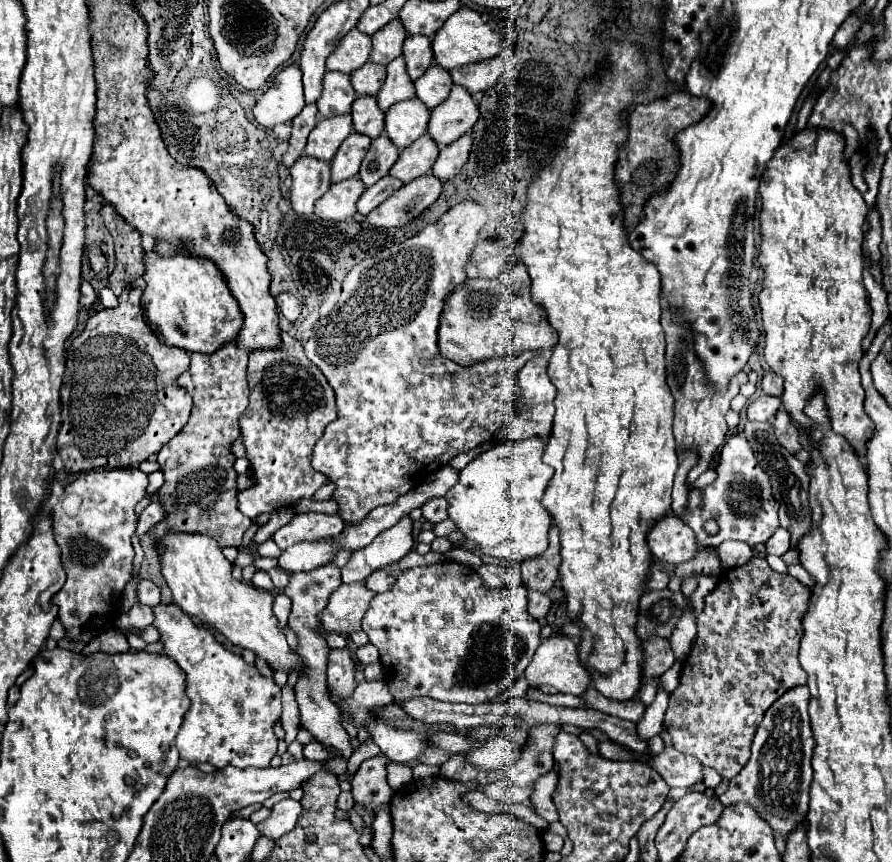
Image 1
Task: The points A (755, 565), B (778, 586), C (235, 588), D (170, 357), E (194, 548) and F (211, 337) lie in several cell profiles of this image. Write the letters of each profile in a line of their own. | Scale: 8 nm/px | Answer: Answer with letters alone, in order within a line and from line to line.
A B
C E
D
F

